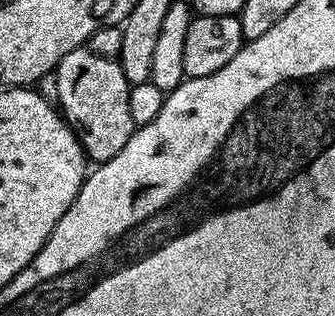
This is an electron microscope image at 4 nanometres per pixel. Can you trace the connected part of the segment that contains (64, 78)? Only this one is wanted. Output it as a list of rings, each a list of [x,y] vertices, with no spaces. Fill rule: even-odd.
[[[88,46],[66,53],[56,66],[57,97],[55,102],[68,124],[84,146],[85,156],[101,164],[122,153],[122,148],[136,134],[136,122],[130,117],[130,93],[126,73],[122,73],[116,59],[98,57]]]

